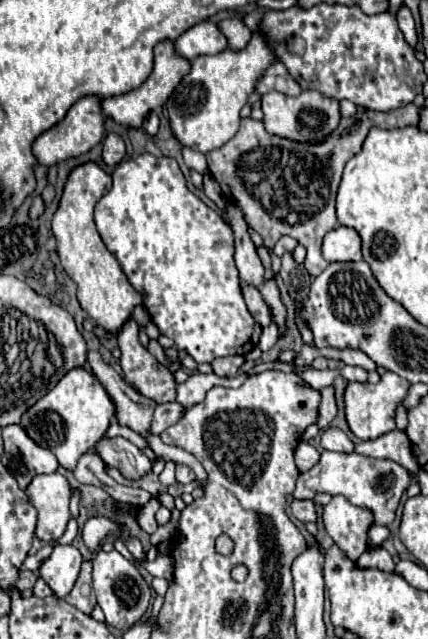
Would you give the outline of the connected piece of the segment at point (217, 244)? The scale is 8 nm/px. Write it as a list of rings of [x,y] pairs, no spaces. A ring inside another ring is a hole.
[[[143,153],[135,159],[129,159],[129,161],[121,161],[117,165],[117,169],[113,171],[113,187],[109,193],[105,193],[97,207],[95,207],[95,223],[97,223],[97,229],[99,229],[99,235],[103,239],[103,243],[107,245],[107,249],[115,255],[115,259],[119,261],[123,273],[127,275],[129,283],[133,285],[133,289],[137,293],[141,293],[143,297],[143,305],[151,317],[151,321],[155,323],[155,327],[161,331],[161,335],[169,337],[175,341],[175,347],[177,349],[183,349],[187,351],[197,363],[211,363],[213,359],[217,357],[227,357],[227,355],[247,355],[249,351],[253,351],[259,343],[259,335],[261,335],[261,327],[255,325],[255,319],[251,317],[251,313],[247,313],[247,305],[243,301],[243,295],[241,295],[241,287],[239,287],[239,273],[235,269],[235,261],[233,261],[233,231],[231,227],[223,221],[223,217],[213,211],[211,207],[207,207],[197,195],[193,195],[187,187],[187,181],[177,165],[175,159],[169,159],[169,157],[153,157],[149,153]]]

